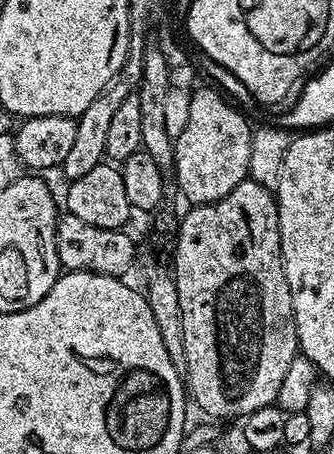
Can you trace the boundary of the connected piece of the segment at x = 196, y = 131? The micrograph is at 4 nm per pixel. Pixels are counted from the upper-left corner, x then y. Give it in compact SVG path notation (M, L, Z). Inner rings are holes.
M204 86L196 90L190 101L186 129L182 129L182 133L174 139L174 176L181 193L189 199L189 204L218 201L248 178L252 133L253 128L248 127L243 113L235 111L218 92Z

